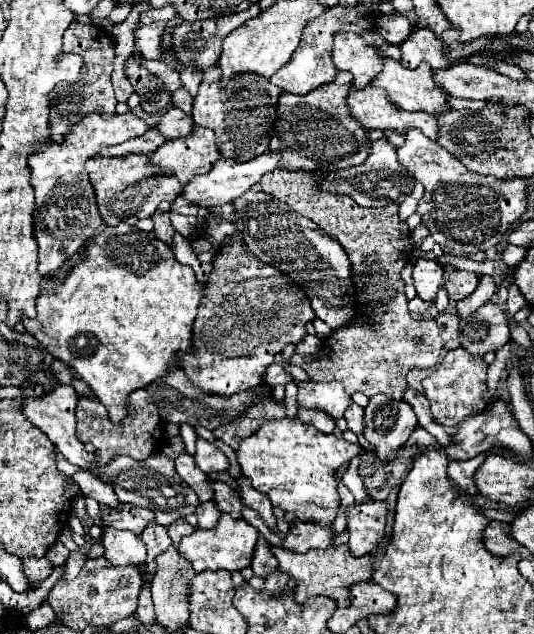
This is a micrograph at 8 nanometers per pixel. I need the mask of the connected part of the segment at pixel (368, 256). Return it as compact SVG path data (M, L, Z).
M276 167L272 173L266 173L262 177L260 185L266 193L274 195L276 199L288 203L296 213L302 217L308 217L314 221L324 233L332 235L348 253L352 265L354 265L354 285L358 289L358 305L366 311L366 315L358 317L358 323L348 325L346 329L334 329L328 339L324 339L322 349L316 355L292 355L292 363L302 367L312 381L340 381L348 393L364 393L366 397L374 397L378 393L390 395L394 399L402 399L402 389L408 387L406 375L410 369L428 369L438 363L440 349L442 349L442 337L436 321L420 319L416 321L408 309L408 299L404 295L404 281L400 277L402 267L410 259L414 245L410 241L410 229L406 221L398 219L398 205L390 203L386 207L368 209L360 207L354 199L348 195L318 191L318 173L316 171L290 171L284 167Z

